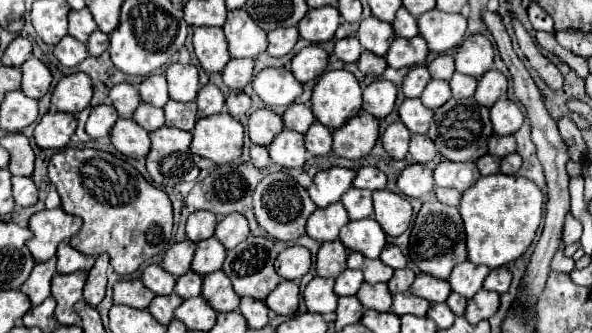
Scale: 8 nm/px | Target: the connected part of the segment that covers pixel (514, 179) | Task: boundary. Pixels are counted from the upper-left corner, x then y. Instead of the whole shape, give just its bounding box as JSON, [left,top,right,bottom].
[458,173,542,269]

